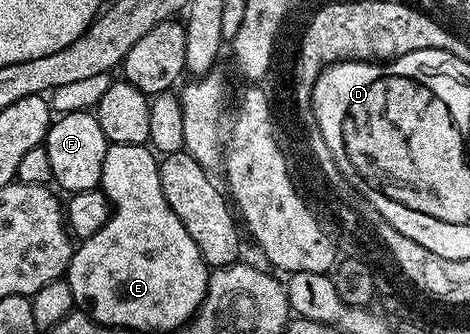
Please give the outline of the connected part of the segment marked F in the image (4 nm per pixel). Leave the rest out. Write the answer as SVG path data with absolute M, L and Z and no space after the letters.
M94 112L64 113L56 116L51 122L45 142L49 167L53 167L52 182L67 189L68 194L100 188L108 144L105 131L101 131L101 123L95 118Z

